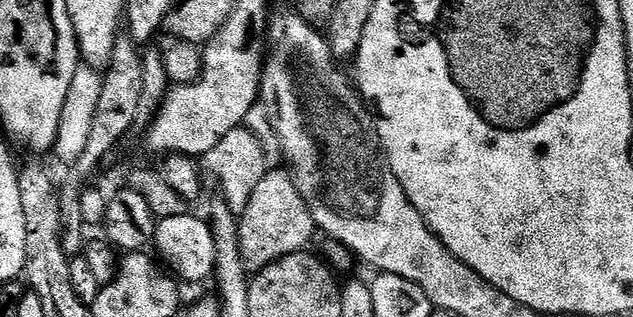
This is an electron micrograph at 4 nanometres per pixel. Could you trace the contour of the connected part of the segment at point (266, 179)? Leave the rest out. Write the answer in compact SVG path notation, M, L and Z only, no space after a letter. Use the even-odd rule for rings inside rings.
M269 170L258 181L258 185L250 193L250 199L246 209L239 216L238 226L240 228L240 254L247 266L252 269L268 267L272 263L278 262L282 257L293 255L295 251L303 251L309 245L312 234L317 234L316 222L312 219L310 209L306 205L304 198L300 196L300 190L296 187L291 174L287 170Z

